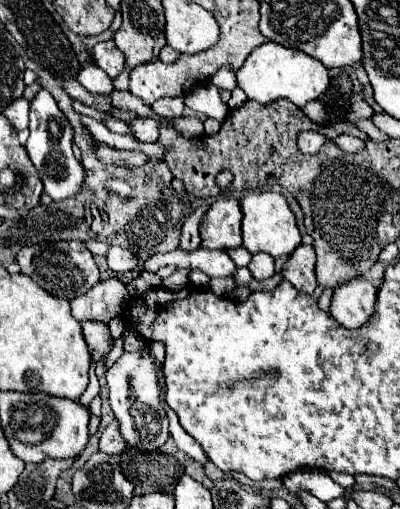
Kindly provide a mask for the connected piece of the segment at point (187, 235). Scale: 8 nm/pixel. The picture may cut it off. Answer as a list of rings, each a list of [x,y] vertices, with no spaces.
[[[199,206],[183,224],[183,236],[181,240],[201,240],[199,238],[199,222],[201,222],[201,216],[205,214],[207,206]]]

